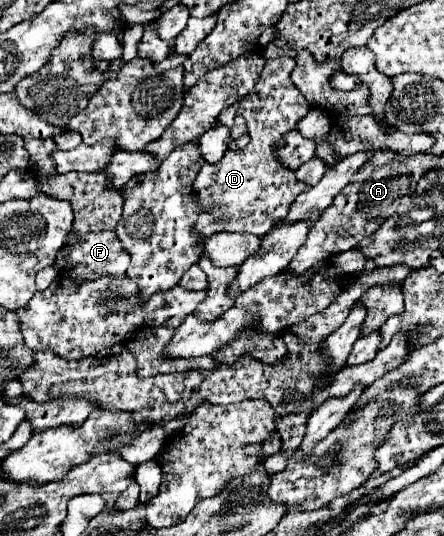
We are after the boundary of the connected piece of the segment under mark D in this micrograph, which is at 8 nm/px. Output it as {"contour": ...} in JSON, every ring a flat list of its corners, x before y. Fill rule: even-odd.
{"contour":[[282,56,268,60,254,90,238,100,236,112,244,116,250,134,250,144,244,150,228,150,218,164,204,164,194,180,194,190,202,196,202,216,198,218,198,234,210,236,214,232,250,232,264,236,274,224,282,222,296,200,298,192,310,188,296,178,296,170,284,166,276,158,278,142,308,114,310,104,294,88,290,72,296,60]]}

